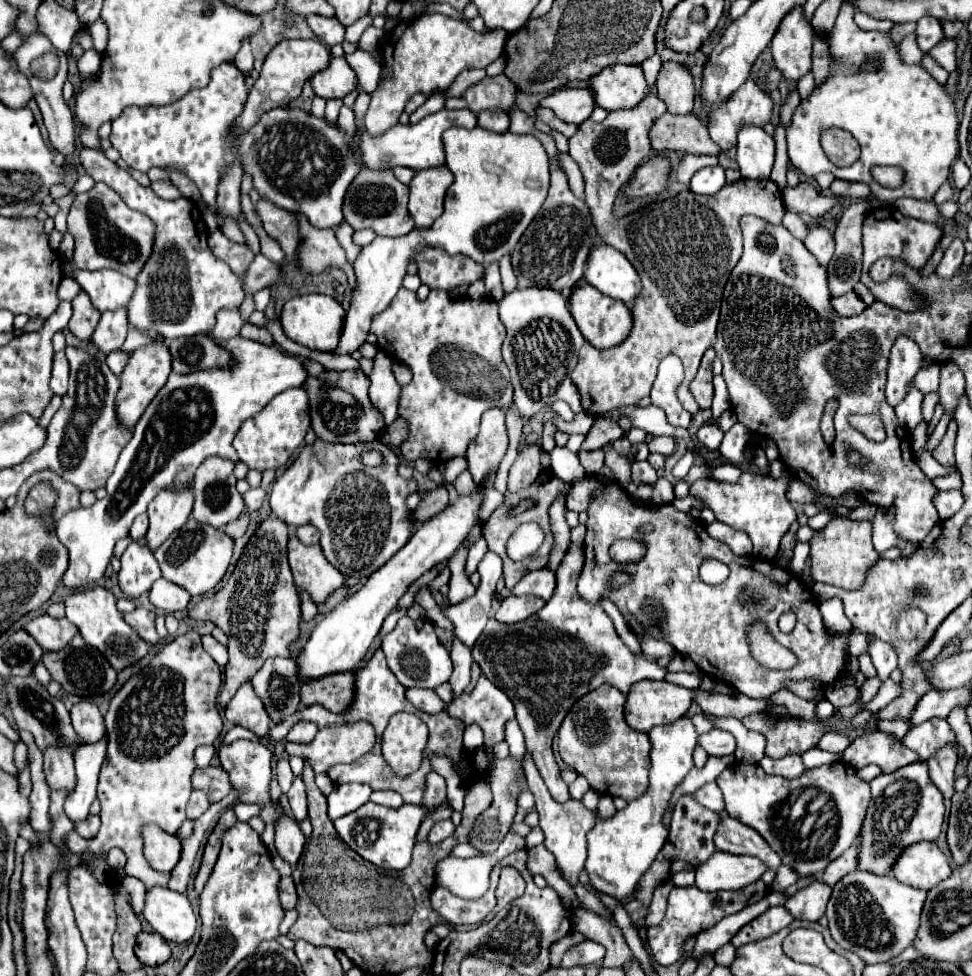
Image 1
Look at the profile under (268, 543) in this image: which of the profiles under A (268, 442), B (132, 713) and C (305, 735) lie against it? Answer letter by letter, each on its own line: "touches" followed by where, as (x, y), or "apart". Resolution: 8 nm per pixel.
A: apart
B: touches (219, 689)
C: apart

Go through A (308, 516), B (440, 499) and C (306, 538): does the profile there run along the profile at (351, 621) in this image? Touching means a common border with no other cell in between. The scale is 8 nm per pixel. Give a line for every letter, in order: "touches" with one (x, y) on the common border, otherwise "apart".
A: touches (393, 554)
B: touches (434, 515)
C: apart

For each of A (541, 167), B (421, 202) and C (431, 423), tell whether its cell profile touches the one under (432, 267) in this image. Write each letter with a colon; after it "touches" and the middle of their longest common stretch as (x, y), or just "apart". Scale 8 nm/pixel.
A: touches (450, 255)
B: apart
C: touches (440, 289)

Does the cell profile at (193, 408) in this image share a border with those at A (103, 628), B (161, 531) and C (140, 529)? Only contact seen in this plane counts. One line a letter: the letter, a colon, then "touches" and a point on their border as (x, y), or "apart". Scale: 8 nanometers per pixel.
A: touches (85, 588)
B: touches (163, 490)
C: touches (133, 522)

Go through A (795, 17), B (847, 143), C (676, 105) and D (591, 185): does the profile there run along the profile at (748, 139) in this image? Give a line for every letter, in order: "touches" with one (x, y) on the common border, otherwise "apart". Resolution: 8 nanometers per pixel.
A: apart
B: apart
C: apart
D: touches (755, 179)

